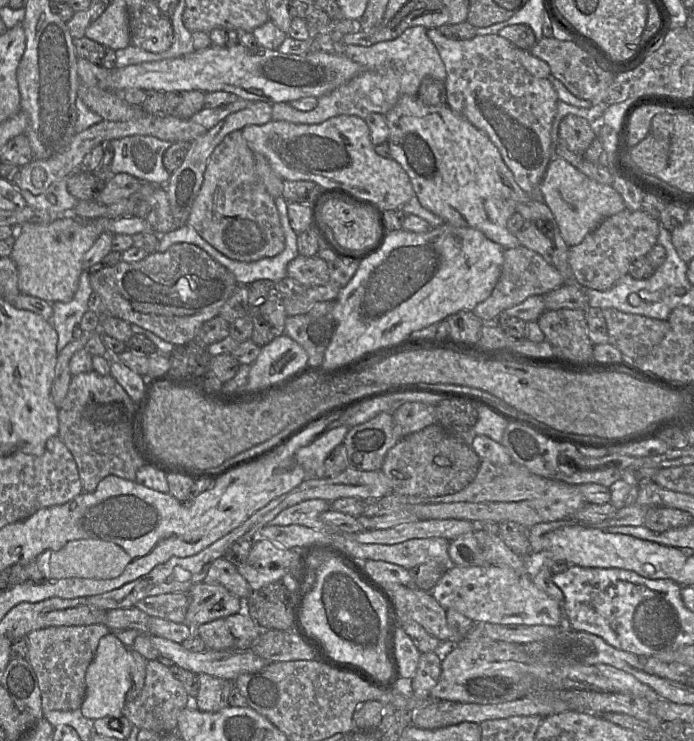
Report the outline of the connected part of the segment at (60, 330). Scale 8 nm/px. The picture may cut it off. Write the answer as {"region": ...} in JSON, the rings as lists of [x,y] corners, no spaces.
{"region":[[[88,270],[81,273],[78,289],[70,302],[52,303],[53,316],[49,322],[58,335],[58,353],[72,341],[74,327],[80,324],[83,315],[89,310],[88,300],[93,292],[90,277],[91,273]]]}

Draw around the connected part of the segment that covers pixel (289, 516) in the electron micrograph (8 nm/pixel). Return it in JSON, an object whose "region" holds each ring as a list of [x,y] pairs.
{"region":[[[311,499],[300,502],[294,506],[284,509],[269,525],[302,525],[317,531],[330,531],[320,520],[320,515],[329,510],[330,503],[323,499]]]}

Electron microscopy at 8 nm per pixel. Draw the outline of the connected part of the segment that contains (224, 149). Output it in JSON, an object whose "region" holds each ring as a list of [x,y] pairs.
{"region":[[[240,130],[229,133],[209,157],[202,186],[193,202],[187,224],[223,255],[254,262],[278,255],[285,248],[285,234],[275,199],[267,192],[255,170],[254,153]]]}

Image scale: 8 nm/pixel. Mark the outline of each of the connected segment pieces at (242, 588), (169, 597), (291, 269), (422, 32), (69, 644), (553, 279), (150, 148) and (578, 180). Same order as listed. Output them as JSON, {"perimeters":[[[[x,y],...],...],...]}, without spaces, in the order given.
{"perimeters":[[[[223,557],[211,564],[203,581],[208,584],[220,584],[240,599],[247,598],[253,591],[237,567]]],[[[188,592],[166,593],[139,600],[135,607],[149,616],[166,619],[176,623],[185,623],[189,606]]],[[[299,254],[288,263],[287,276],[295,279],[304,287],[330,283],[328,262],[318,255],[306,257]]],[[[407,28],[394,40],[382,41],[371,46],[341,45],[337,51],[345,54],[362,66],[362,71],[347,83],[318,98],[318,104],[311,111],[300,111],[290,103],[272,105],[272,120],[295,124],[320,124],[339,115],[353,115],[365,118],[371,113],[386,115],[403,95],[416,96],[421,82],[430,77],[442,83],[447,72],[437,48],[427,36],[427,28]]],[[[96,623],[85,626],[52,626],[34,630],[26,636],[26,659],[38,680],[44,717],[52,710],[80,709],[86,695],[87,669],[94,659],[100,639],[110,632],[104,623]]],[[[525,247],[505,248],[504,263],[499,280],[491,295],[473,310],[484,323],[494,323],[506,309],[516,306],[533,295],[543,295],[565,283],[561,273],[540,254]]],[[[134,135],[109,143],[114,150],[109,174],[128,173],[142,182],[167,185],[170,172],[163,164],[163,155],[171,142],[153,136]]],[[[561,157],[551,159],[539,188],[569,247],[581,243],[604,219],[626,209],[622,196],[613,186],[589,178]]]]}

